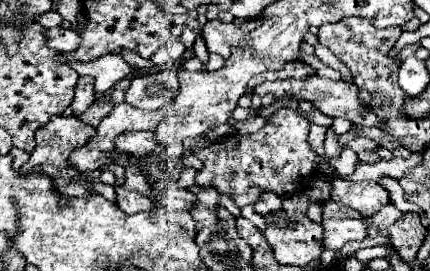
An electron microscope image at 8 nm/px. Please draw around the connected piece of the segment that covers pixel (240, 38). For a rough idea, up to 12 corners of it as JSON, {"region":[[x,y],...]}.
{"region":[[264,18],[242,24],[208,20],[202,26],[208,52],[228,58]]}

